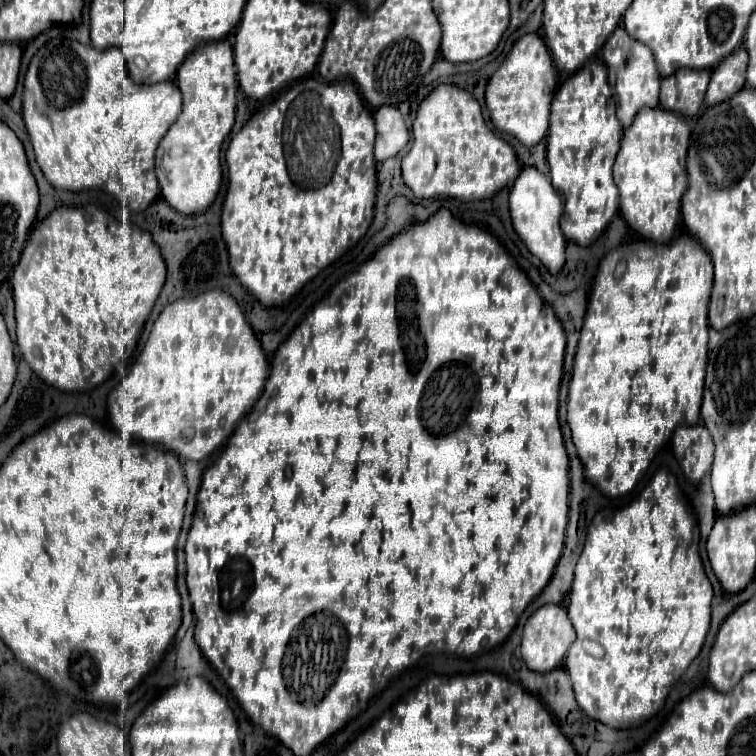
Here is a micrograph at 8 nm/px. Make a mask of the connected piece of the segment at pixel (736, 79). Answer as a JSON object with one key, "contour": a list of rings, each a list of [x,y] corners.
{"contour":[[[739,46],[731,52],[723,62],[713,68],[711,82],[705,94],[705,104],[713,106],[723,100],[729,100],[735,92],[745,86],[745,70],[747,70],[747,50]]]}

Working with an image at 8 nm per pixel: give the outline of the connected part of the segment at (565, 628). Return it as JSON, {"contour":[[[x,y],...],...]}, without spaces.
{"contour":[[[541,606],[533,616],[527,620],[523,628],[523,642],[521,642],[521,656],[525,664],[535,672],[549,672],[563,664],[563,658],[569,646],[575,640],[575,628],[569,620],[565,606]]]}

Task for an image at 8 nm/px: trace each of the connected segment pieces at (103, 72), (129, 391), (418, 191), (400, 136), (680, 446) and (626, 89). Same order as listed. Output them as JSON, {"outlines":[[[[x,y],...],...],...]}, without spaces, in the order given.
{"outlines":[[[[69,38],[49,40],[33,56],[25,74],[23,120],[35,148],[35,160],[51,186],[73,192],[103,186],[131,210],[145,210],[159,194],[155,150],[163,134],[167,134],[175,118],[179,118],[181,108],[181,94],[173,82],[149,88],[131,82],[127,74],[127,60],[119,48],[95,50],[95,46]]],[[[213,288],[195,298],[179,298],[163,308],[137,362],[109,394],[109,420],[127,438],[165,446],[181,458],[203,460],[227,442],[239,418],[253,408],[267,376],[267,356],[239,304],[231,294]]],[[[441,84],[419,104],[413,120],[413,144],[401,160],[403,180],[417,198],[451,196],[459,200],[491,198],[519,176],[519,160],[509,142],[495,136],[483,120],[479,102],[463,88]]],[[[381,106],[373,112],[373,118],[377,124],[375,160],[383,162],[393,158],[409,142],[409,132],[403,114],[395,106]]],[[[703,424],[677,426],[673,434],[675,456],[689,482],[701,482],[713,462],[711,434]]],[[[619,26],[609,36],[609,40],[603,46],[603,60],[605,60],[607,68],[609,68],[609,78],[613,76],[613,80],[615,80],[613,84],[615,84],[615,94],[617,94],[617,100],[615,100],[615,104],[617,104],[617,118],[627,128],[633,122],[635,114],[643,106],[655,108],[659,104],[659,72],[657,72],[653,54],[651,54],[651,50],[645,44],[633,40],[623,30],[623,26]]]]}

